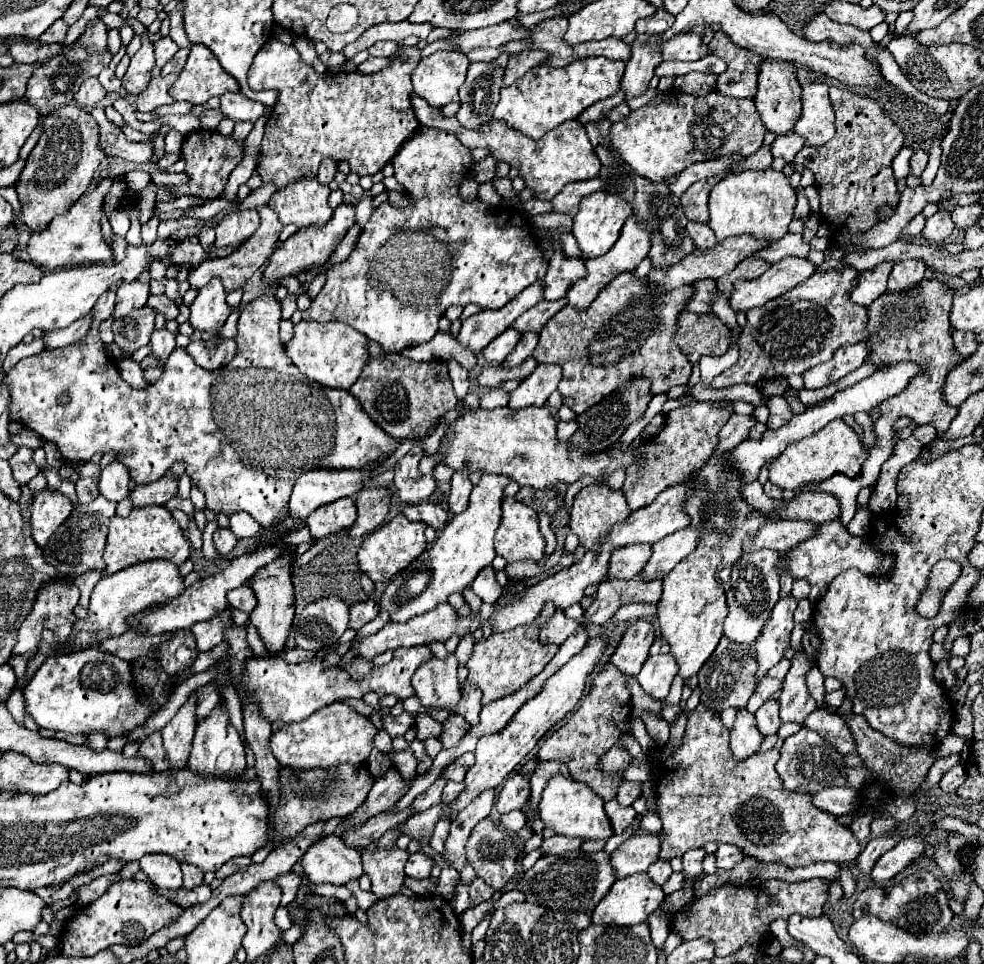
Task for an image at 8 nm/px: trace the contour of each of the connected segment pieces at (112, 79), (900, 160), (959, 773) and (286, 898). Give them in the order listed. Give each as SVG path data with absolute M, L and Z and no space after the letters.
M121 46L121 51L115 54L108 67L104 68L98 76L98 80L107 92L118 91L122 86L122 80L115 75L115 69L122 57L126 54L126 47Z
M903 147L903 149L895 155L891 167L893 167L893 173L895 173L897 179L909 175L909 159L911 159L911 155L913 155L913 151L911 151L909 147Z
M959 763L959 765L955 765L951 771L947 771L947 773L943 775L939 787L941 787L941 791L945 791L945 793L955 793L955 791L963 785L965 777L967 777L967 771L965 771L965 767Z
M287 873L285 877L277 877L275 881L279 883L279 887L281 887L281 891L283 891L283 897L281 897L281 907L287 907L287 905L295 899L295 893L297 893L299 883L301 883L303 879L301 879L299 875L295 875L295 873Z

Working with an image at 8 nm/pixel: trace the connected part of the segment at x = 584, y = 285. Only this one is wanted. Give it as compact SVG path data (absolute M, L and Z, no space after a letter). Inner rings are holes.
M631 213L631 217L629 217L629 219L625 221L625 225L623 225L621 235L619 235L617 243L613 245L613 249L611 249L607 255L603 255L603 257L595 257L595 259L587 259L587 261L585 261L585 265L587 265L587 277L571 285L571 289L569 289L569 293L567 293L569 305L573 305L573 307L577 307L577 309L589 307L589 303L599 295L599 291L601 291L609 281L613 281L619 273L637 269L637 265L647 257L649 249L651 249L651 231L649 231L649 227L647 227L645 221L637 219L637 215Z

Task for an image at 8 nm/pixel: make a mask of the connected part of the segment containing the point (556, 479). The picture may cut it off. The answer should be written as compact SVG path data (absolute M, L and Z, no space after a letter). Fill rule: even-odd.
M509 407L477 411L467 409L447 427L447 431L453 431L453 439L449 449L443 453L441 463L449 465L453 471L467 467L471 471L507 475L519 485L529 485L533 489L549 489L549 485L557 485L561 481L571 485L583 475L591 475L603 483L615 469L629 467L637 459L637 451L627 449L621 453L619 443L613 445L609 453L601 453L601 457L585 457L583 453L569 451L567 443L557 443L555 427L557 421L549 407L525 407L519 411Z

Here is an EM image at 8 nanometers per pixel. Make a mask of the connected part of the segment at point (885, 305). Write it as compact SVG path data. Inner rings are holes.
M921 281L913 293L907 293L905 297L889 297L883 293L873 305L869 305L869 363L875 363L879 367L893 365L893 361L917 361L919 365L925 365L925 373L921 377L915 377L909 383L909 389L905 393L899 393L893 397L893 401L885 401L885 405L879 405L877 409L881 411L881 417L875 421L875 433L879 437L877 445L869 449L869 457L863 463L861 475L857 479L845 479L845 475L833 475L831 479L823 483L815 483L805 487L805 491L817 491L817 493L829 493L839 499L841 505L841 523L847 527L847 523L853 519L855 509L857 509L857 493L863 487L875 485L881 465L891 457L893 453L893 423L907 415L911 417L917 425L931 423L937 429L937 437L943 439L951 421L957 417L959 409L951 407L943 399L943 383L945 377L955 365L961 363L961 357L957 357L957 351L953 349L951 341L951 325L949 325L949 309L953 301L953 291L949 291L945 285L937 281Z

